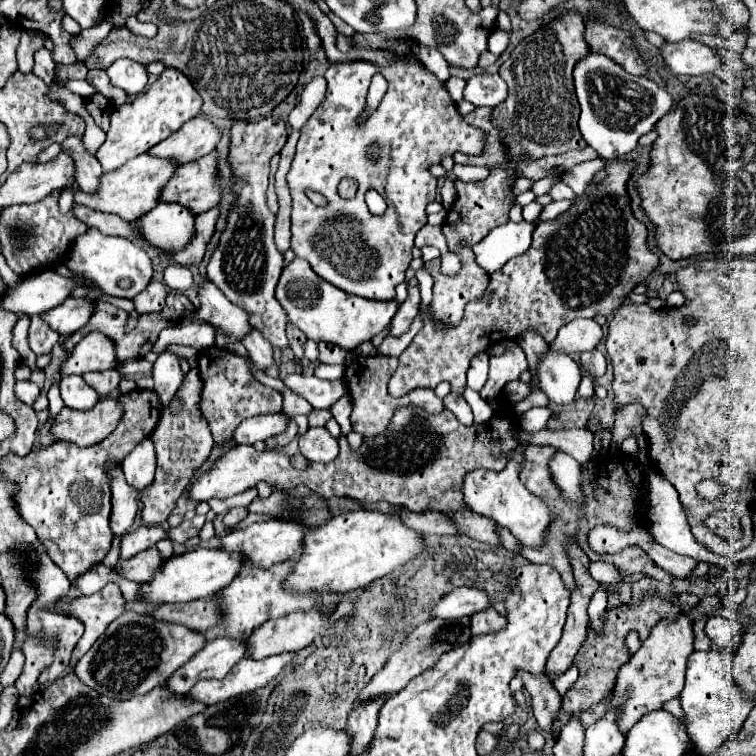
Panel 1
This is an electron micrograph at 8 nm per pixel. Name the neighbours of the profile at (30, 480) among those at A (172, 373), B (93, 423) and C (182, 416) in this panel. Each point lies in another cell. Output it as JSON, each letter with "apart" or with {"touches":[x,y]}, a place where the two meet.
{"A":{"touches":[158,398]},"B":{"touches":[100,440]},"C":{"touches":[157,422]}}

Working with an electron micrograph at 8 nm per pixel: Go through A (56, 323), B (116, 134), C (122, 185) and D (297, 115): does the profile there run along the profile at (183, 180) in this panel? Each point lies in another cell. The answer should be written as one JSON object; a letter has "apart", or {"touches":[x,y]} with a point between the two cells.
{"A":"apart","B":"apart","C":{"touches":[164,183]},"D":"apart"}

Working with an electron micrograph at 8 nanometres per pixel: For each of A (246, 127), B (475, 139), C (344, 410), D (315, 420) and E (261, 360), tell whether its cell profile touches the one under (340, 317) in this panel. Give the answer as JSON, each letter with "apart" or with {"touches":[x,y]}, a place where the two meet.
{"A":{"touches":[275,295]},"B":{"touches":[336,286]},"C":"apart","D":"apart","E":"apart"}

